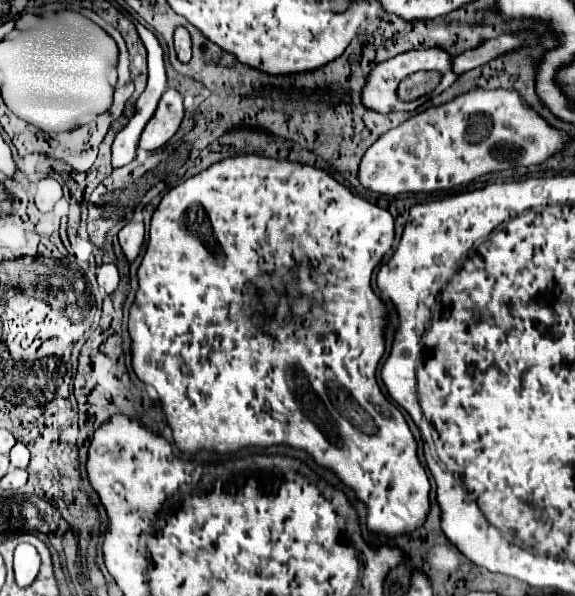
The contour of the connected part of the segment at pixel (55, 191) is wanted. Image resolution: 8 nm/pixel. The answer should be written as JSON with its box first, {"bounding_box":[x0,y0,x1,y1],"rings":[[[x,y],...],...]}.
{"bounding_box":[36,177,62,211],"rings":[[[46,177],[38,183],[38,193],[36,193],[36,207],[40,211],[50,211],[54,203],[62,197],[62,185],[54,177]]]}

